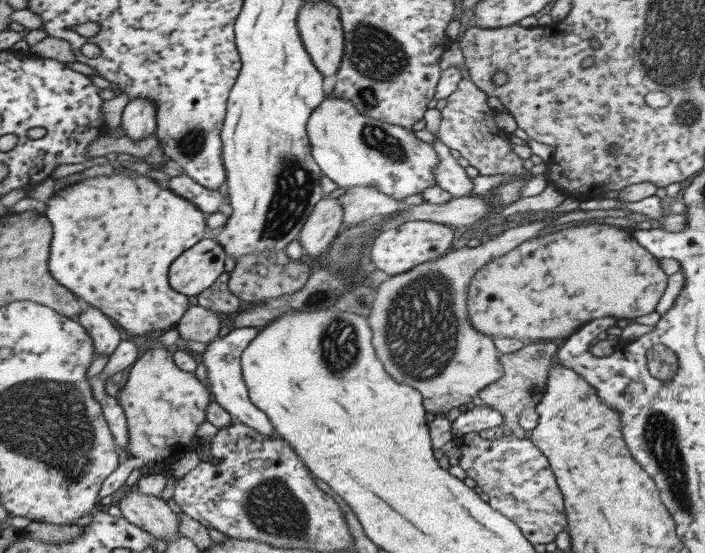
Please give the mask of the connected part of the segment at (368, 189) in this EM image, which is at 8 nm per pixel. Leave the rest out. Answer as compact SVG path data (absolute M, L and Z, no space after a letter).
M355 185L339 196L337 201L343 209L342 227L349 227L363 221L369 222L373 217L390 214L401 204L389 195L377 191L377 187L373 185Z

